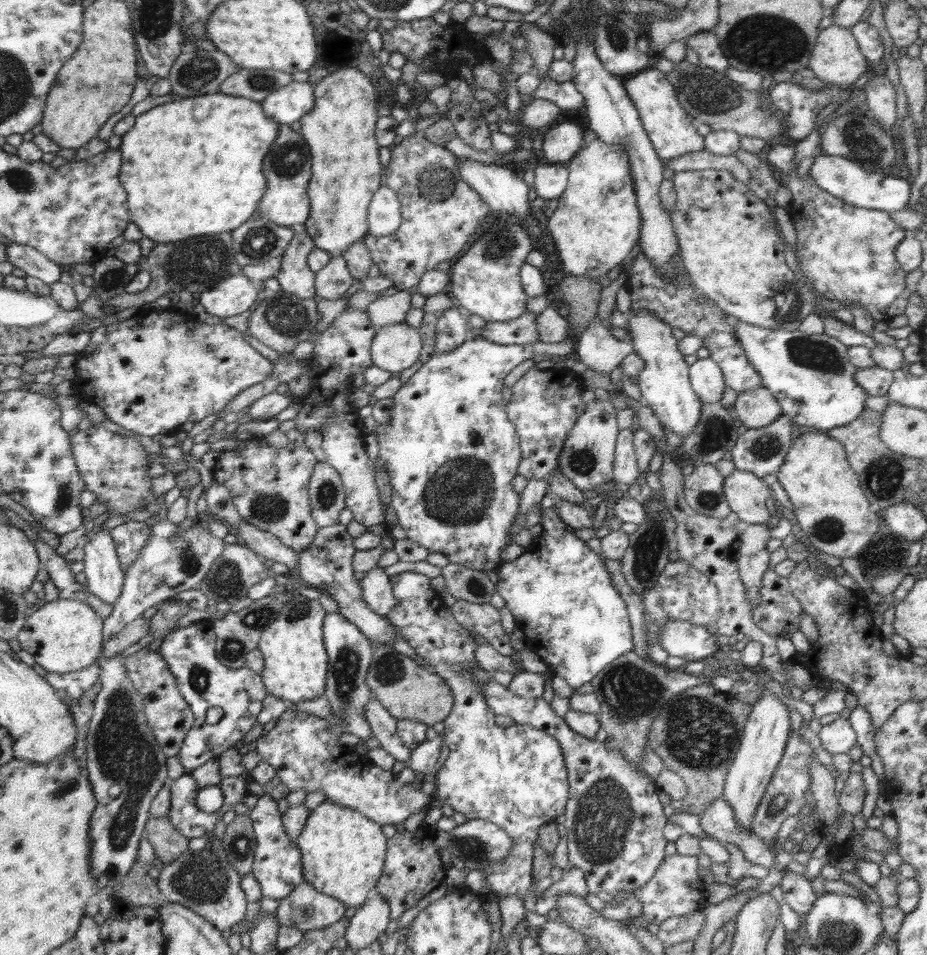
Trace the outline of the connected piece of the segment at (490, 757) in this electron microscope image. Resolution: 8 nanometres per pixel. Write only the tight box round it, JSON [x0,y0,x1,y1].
[384,571,570,899]

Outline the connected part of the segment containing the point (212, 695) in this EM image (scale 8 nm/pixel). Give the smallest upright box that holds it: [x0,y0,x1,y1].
[159,620,268,773]

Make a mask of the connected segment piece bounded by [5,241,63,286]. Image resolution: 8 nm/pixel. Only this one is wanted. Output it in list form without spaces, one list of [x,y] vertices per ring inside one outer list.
[[[5,241],[7,260],[24,271],[26,275],[41,280],[44,284],[52,285],[60,281],[62,276],[61,266],[52,262],[32,246],[16,244],[16,242]]]

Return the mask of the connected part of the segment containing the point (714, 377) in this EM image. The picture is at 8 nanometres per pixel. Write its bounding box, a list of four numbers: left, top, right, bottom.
[689,357,724,403]

